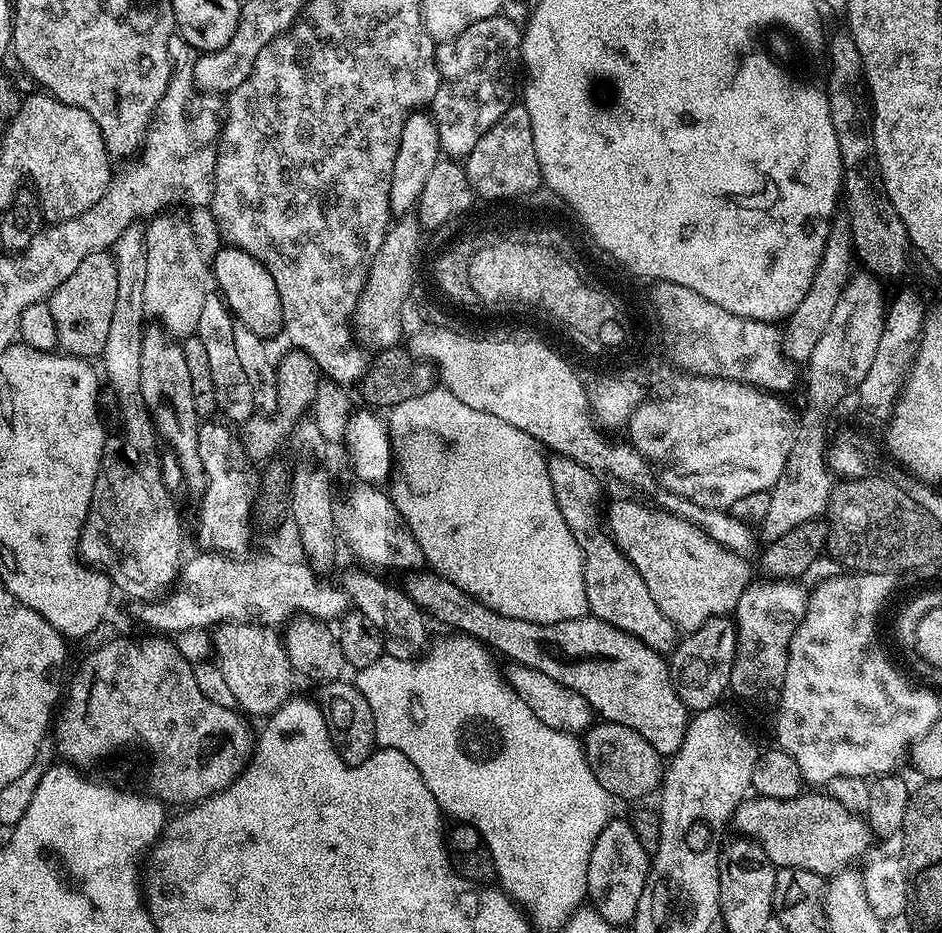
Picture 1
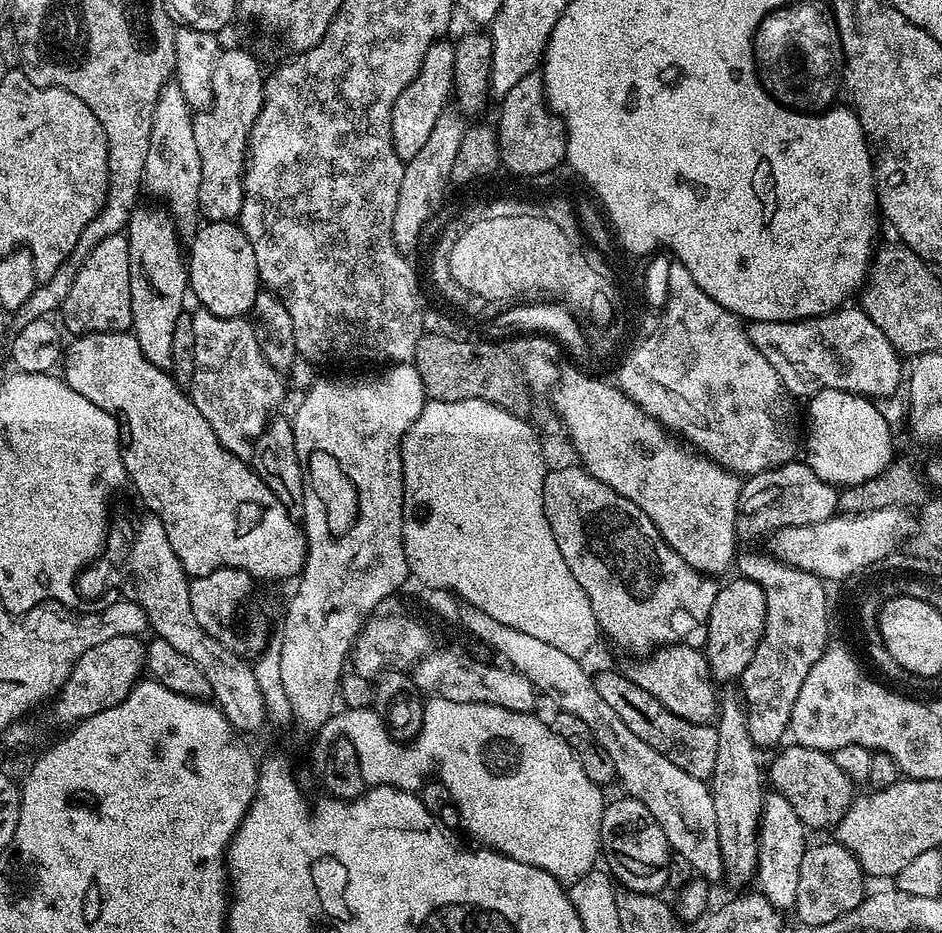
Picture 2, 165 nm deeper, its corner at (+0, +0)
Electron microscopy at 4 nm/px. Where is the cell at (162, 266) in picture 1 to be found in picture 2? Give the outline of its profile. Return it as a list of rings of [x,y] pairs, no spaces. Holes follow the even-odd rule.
[[[175,82],[165,84],[156,103],[143,182],[147,191],[149,188],[158,199],[168,203],[173,216],[171,219],[180,228],[190,227],[189,229],[193,227],[192,219],[198,216],[200,207],[200,159],[198,146],[194,146],[193,115],[180,85]]]

